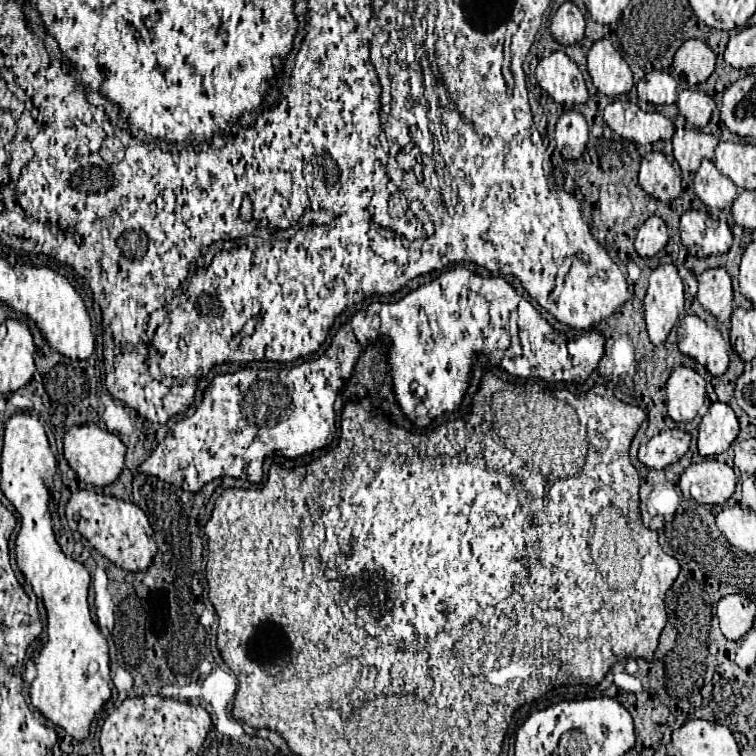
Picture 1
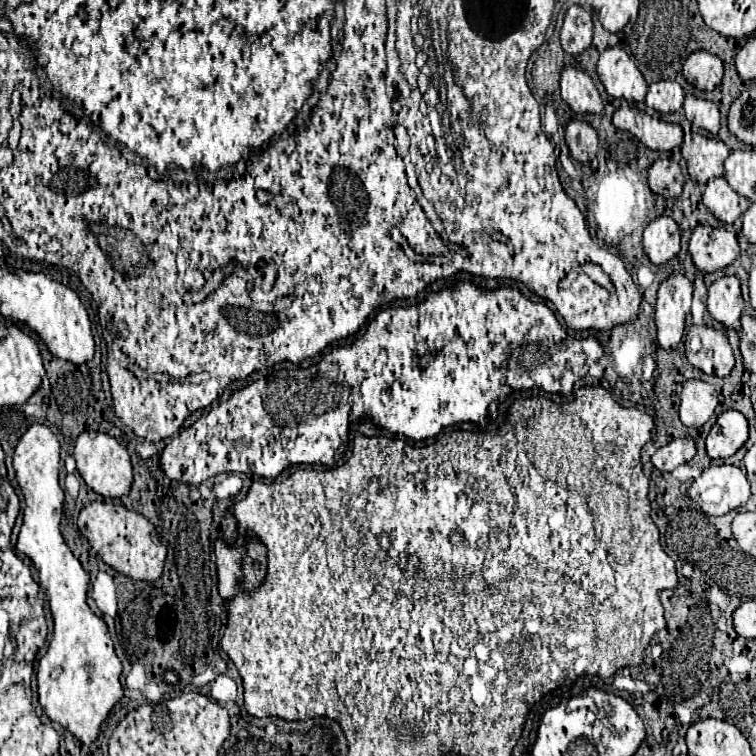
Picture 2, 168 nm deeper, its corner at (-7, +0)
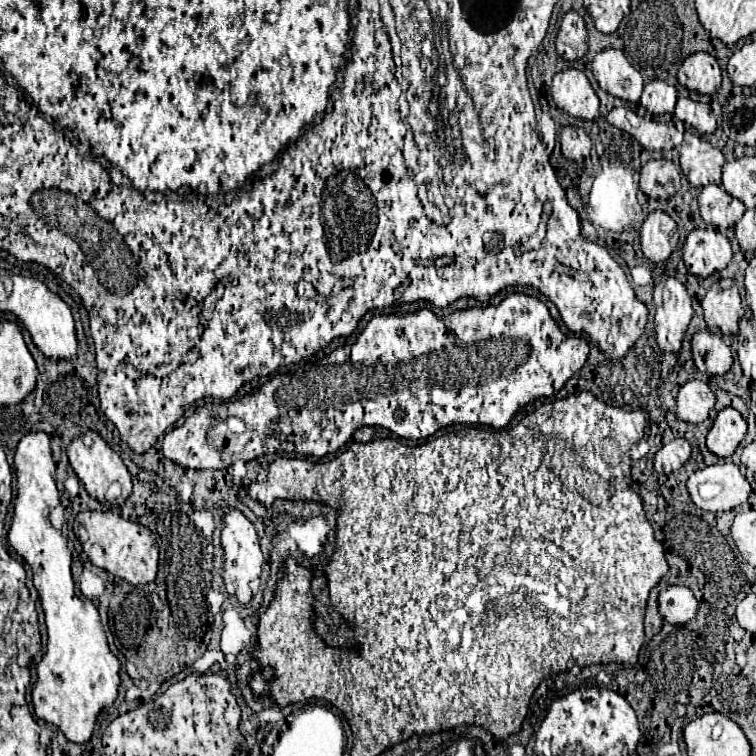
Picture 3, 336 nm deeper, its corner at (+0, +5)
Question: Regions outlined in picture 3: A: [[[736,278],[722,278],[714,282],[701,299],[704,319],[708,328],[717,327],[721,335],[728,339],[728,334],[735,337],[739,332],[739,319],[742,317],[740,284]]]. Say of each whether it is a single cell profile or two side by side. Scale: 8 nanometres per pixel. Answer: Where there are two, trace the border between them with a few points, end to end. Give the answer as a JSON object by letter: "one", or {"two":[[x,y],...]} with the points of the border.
{"A":"one"}

